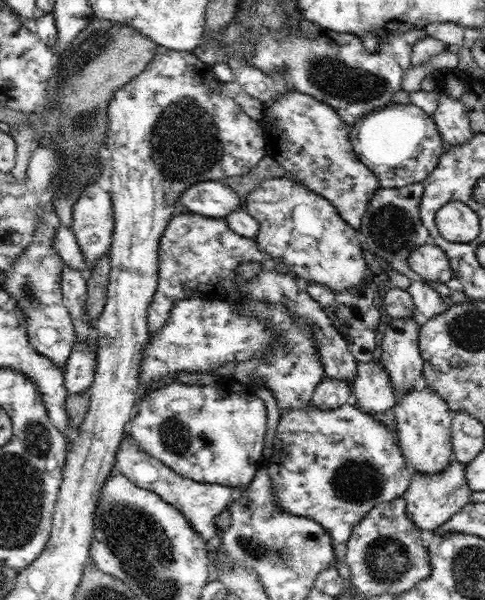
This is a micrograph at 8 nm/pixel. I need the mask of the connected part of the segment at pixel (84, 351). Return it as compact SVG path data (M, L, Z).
M76 344L73 347L72 353L67 360L65 370L63 372L64 376L64 387L68 391L69 396L74 396L73 394L83 393L88 391L90 385L95 380L95 369L97 366L97 344L94 346L87 346L87 344Z

